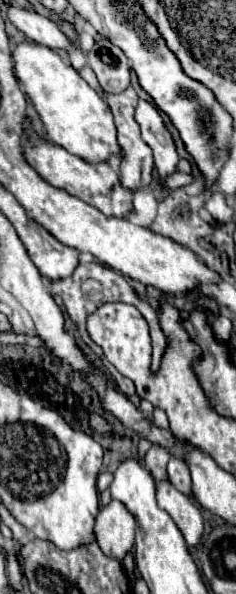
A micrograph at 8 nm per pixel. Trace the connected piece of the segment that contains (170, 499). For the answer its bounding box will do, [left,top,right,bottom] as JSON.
[156,481,204,553]

